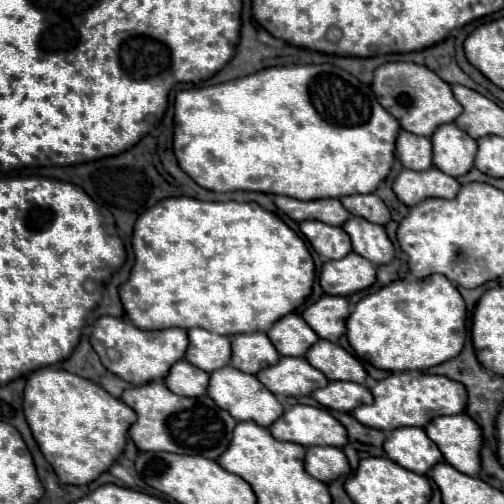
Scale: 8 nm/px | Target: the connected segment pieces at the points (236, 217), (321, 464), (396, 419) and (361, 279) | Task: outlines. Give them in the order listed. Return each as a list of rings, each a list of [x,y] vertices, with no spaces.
[[[180,196],[180,198],[164,198],[160,200],[156,206],[148,208],[144,214],[140,214],[140,218],[134,224],[134,232],[132,232],[132,250],[134,250],[134,266],[130,270],[130,278],[126,282],[132,282],[132,286],[122,284],[118,288],[120,294],[120,302],[124,306],[124,312],[128,316],[128,320],[142,330],[164,330],[164,328],[206,328],[212,330],[216,334],[224,334],[224,336],[232,336],[232,334],[242,334],[242,332],[266,332],[278,318],[294,312],[296,308],[300,308],[304,304],[304,300],[308,298],[308,294],[312,292],[312,282],[314,282],[314,260],[304,244],[304,240],[290,230],[276,214],[260,208],[256,202],[202,202],[196,198],[188,198],[188,196]]]
[[[308,446],[304,456],[304,468],[310,476],[326,484],[350,472],[344,452],[334,446]]]
[[[394,372],[388,378],[376,382],[372,388],[374,404],[358,406],[352,410],[352,416],[370,428],[390,432],[400,426],[418,426],[424,428],[432,418],[444,414],[460,414],[466,408],[466,390],[460,382],[454,382],[446,376],[434,376],[424,372]]]
[[[350,252],[340,260],[328,260],[320,272],[320,286],[332,296],[350,296],[370,288],[376,280],[376,266],[360,254]]]

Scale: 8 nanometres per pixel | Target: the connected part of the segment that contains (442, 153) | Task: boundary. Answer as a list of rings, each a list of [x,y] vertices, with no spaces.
[[[456,124],[438,126],[430,140],[434,166],[438,170],[444,170],[444,174],[452,174],[454,178],[458,178],[474,166],[476,140],[462,132]]]

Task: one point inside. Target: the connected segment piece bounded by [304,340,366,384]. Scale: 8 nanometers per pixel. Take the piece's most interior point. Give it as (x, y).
(333, 361)

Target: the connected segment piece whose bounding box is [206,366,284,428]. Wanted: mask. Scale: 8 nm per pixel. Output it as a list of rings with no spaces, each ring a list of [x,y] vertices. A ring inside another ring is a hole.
[[[224,366],[210,374],[206,394],[216,402],[216,406],[220,406],[222,410],[228,410],[232,414],[232,418],[236,418],[236,422],[246,420],[246,422],[256,422],[258,426],[268,428],[284,412],[284,408],[280,406],[276,396],[270,390],[264,390],[264,386],[260,386],[260,380],[256,376],[244,374],[232,366]]]

